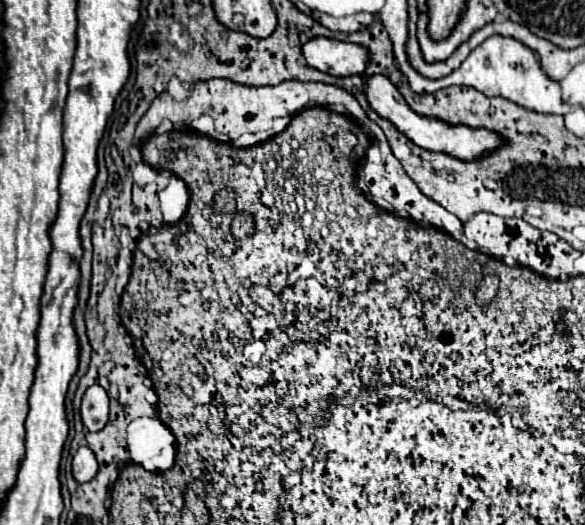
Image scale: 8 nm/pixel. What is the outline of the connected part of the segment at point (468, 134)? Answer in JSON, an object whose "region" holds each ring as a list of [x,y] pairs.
{"region":[[[372,75],[372,77],[366,77],[366,87],[364,87],[364,95],[368,99],[368,105],[384,119],[388,119],[390,123],[396,125],[396,129],[400,129],[400,133],[404,133],[410,141],[414,141],[416,145],[428,149],[428,151],[442,151],[442,153],[448,153],[448,155],[454,155],[458,159],[464,159],[464,161],[472,161],[472,159],[478,159],[482,157],[484,153],[490,153],[494,151],[500,143],[502,143],[502,137],[498,133],[492,133],[488,129],[472,129],[472,127],[466,127],[466,125],[448,125],[444,121],[438,121],[438,119],[430,119],[430,117],[422,117],[418,113],[414,113],[404,97],[398,93],[398,89],[390,83],[388,77],[384,75]]]}

